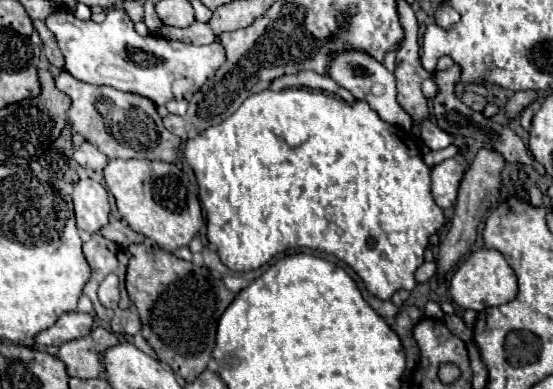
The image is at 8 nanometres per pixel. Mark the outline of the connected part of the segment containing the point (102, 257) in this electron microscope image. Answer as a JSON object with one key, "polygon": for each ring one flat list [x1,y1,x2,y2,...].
{"polygon":[[94,234,90,238,90,242,86,242,84,246,84,256,92,268,92,278,86,282,84,286,84,294,90,296,90,300,94,302,96,306,96,314,100,320,104,322,110,322,112,316,114,316,114,310,112,308,104,308,100,304,100,300,96,298,96,290,98,290,98,284,110,274,118,274,120,278,120,290,122,290,122,298,120,298,120,304,118,308,130,308,132,302,124,290,124,276,126,276,126,266,128,266,128,254,124,248,120,248,116,242,112,240,106,240,102,234]]}

